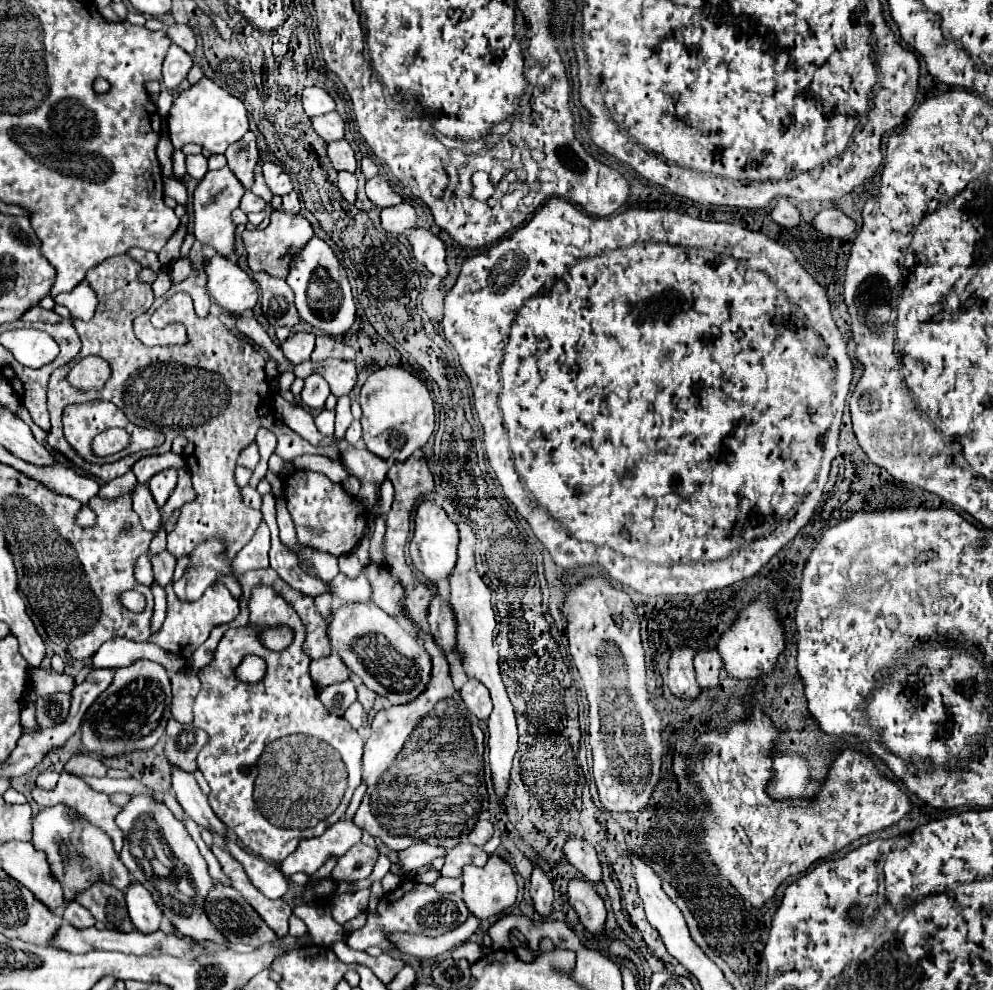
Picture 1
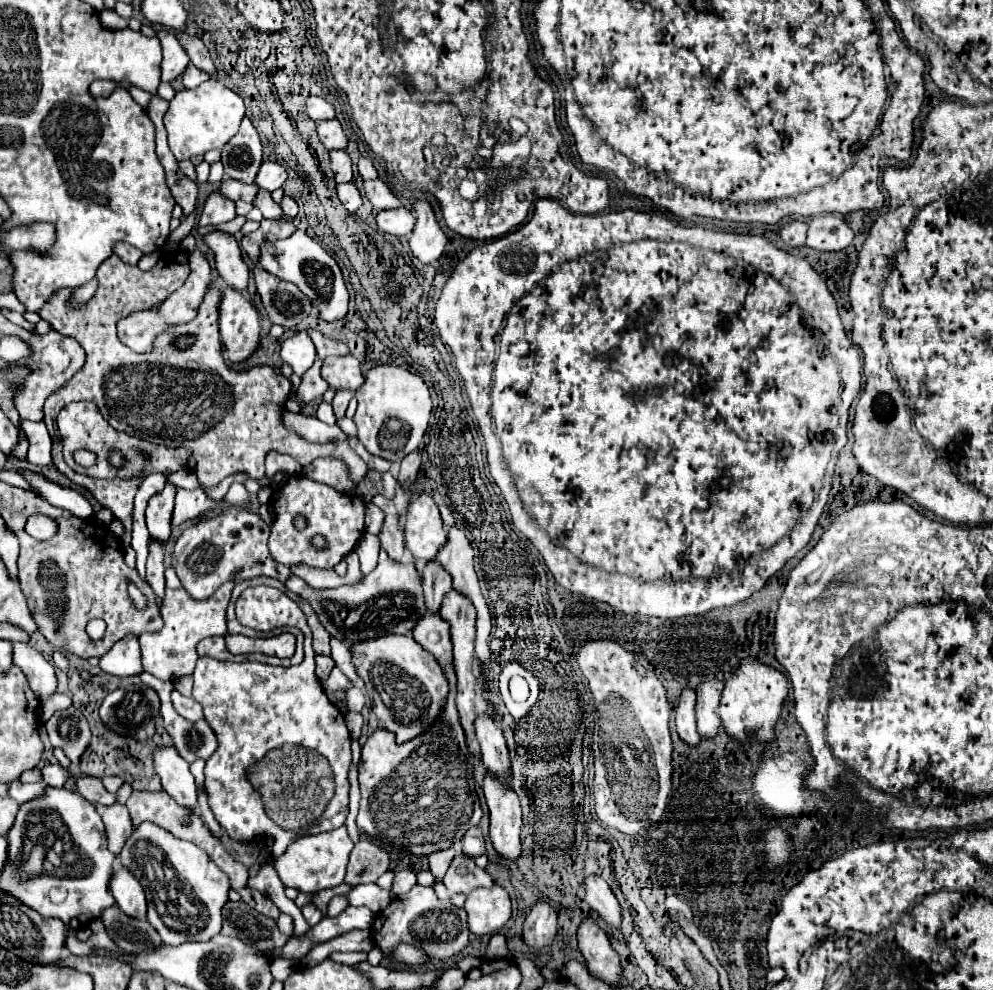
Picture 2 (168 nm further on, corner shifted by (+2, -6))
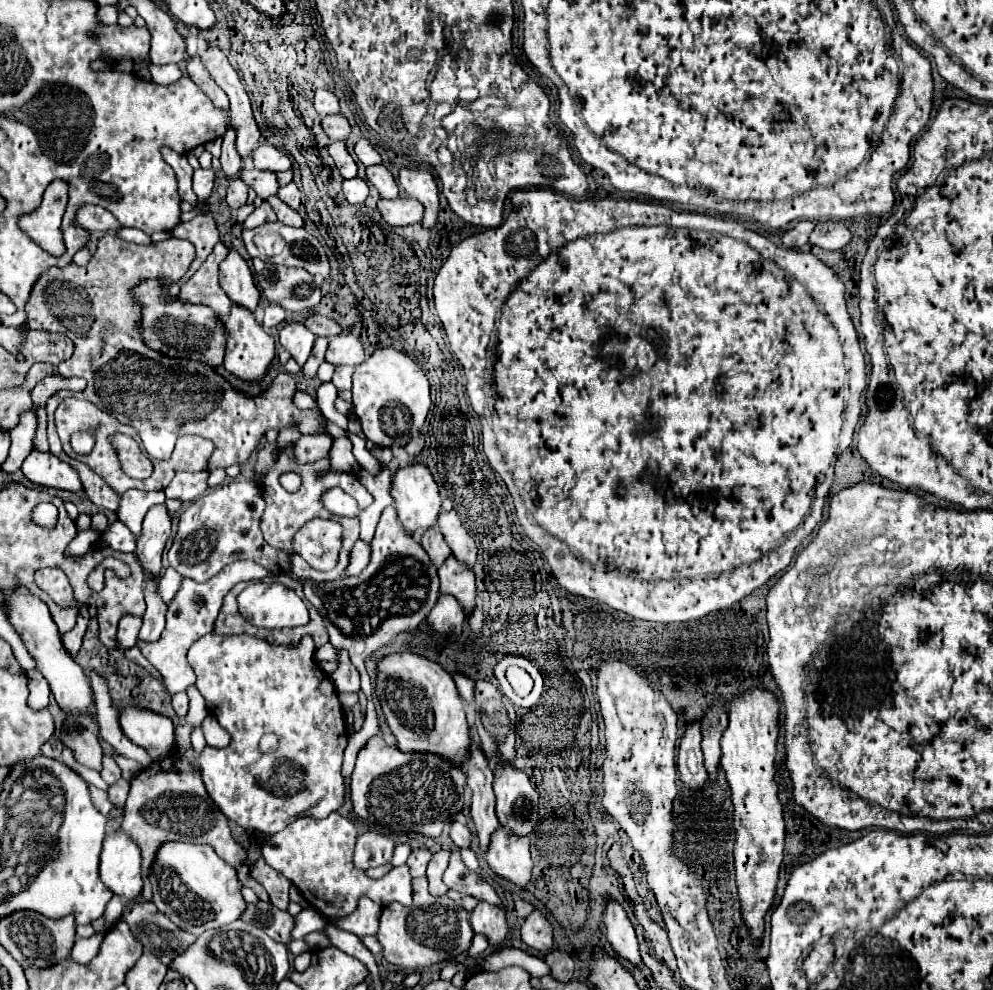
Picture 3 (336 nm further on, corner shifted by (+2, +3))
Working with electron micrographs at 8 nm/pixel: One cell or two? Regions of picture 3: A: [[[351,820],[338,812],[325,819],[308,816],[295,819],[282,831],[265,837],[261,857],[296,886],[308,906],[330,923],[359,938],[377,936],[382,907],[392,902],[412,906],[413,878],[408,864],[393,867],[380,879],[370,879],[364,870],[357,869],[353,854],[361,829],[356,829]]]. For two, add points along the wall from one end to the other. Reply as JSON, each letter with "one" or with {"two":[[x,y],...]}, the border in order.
{"A":{"two":[[381,907],[366,895],[362,895],[358,899],[356,907],[350,913],[334,922]]}}

